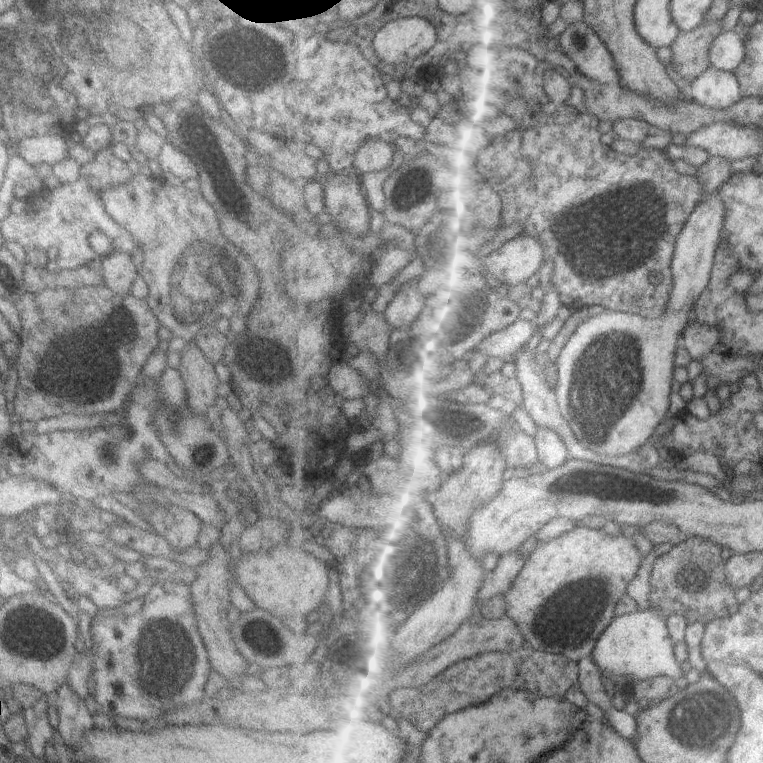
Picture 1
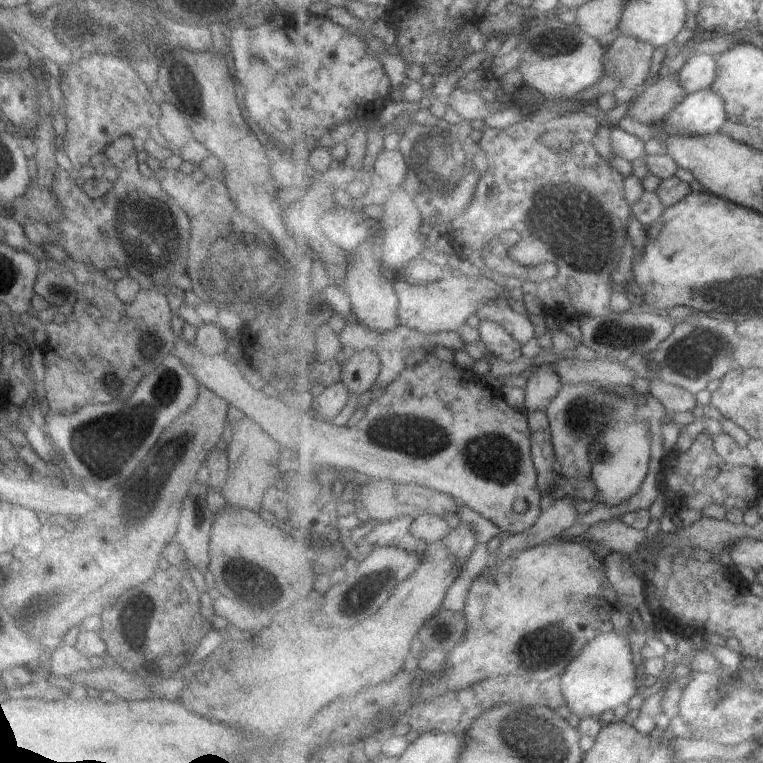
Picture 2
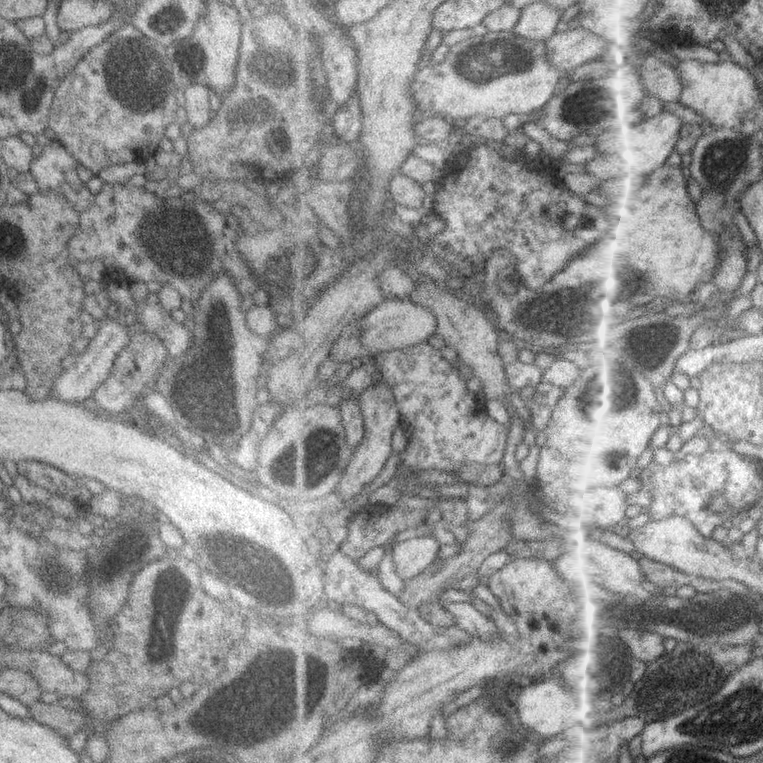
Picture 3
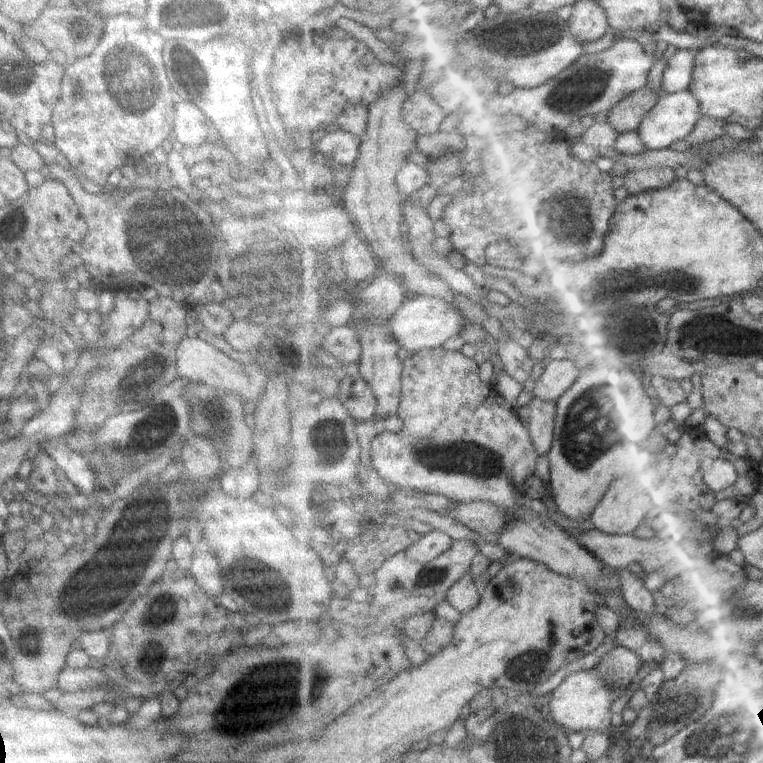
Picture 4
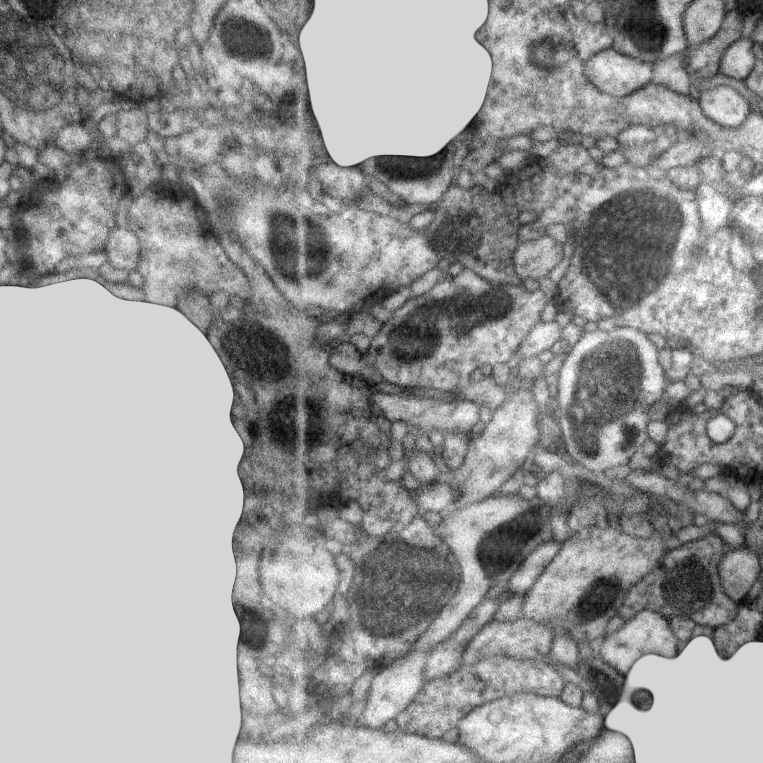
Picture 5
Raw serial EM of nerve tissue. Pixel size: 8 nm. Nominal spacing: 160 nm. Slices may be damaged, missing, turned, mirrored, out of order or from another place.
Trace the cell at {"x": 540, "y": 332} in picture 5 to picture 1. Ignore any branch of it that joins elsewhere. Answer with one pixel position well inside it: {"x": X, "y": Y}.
{"x": 505, "y": 343}

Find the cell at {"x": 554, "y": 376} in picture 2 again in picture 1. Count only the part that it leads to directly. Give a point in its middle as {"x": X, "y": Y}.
{"x": 553, "y": 451}

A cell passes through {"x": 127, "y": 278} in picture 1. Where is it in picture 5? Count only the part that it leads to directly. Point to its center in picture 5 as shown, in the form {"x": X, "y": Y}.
{"x": 121, "y": 248}

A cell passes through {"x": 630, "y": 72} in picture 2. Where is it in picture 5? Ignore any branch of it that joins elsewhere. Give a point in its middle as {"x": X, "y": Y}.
{"x": 652, "y": 28}

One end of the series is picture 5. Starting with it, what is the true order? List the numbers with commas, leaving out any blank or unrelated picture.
5, 1, 2, 4, 3

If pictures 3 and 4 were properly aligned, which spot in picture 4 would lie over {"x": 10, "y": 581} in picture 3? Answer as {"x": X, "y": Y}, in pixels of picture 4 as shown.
{"x": 15, "y": 583}

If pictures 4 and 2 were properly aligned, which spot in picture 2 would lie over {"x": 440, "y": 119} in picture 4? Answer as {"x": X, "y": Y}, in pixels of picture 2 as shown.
{"x": 434, "y": 110}

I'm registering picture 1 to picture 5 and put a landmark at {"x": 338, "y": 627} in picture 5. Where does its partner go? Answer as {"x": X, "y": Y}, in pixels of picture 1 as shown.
{"x": 336, "y": 638}

